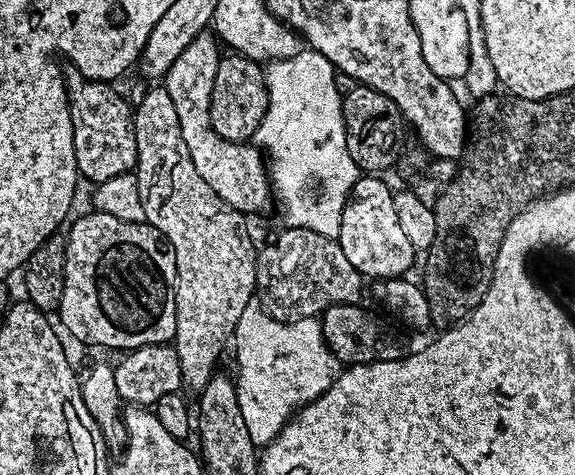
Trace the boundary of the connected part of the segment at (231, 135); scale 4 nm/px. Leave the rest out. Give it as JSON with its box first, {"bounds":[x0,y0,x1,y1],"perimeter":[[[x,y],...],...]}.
{"bounds":[211,53,269,143],"perimeter":[[[236,53],[226,54],[215,69],[215,85],[211,89],[211,125],[219,137],[232,143],[248,143],[259,129],[267,113],[269,94],[262,64]]]}

